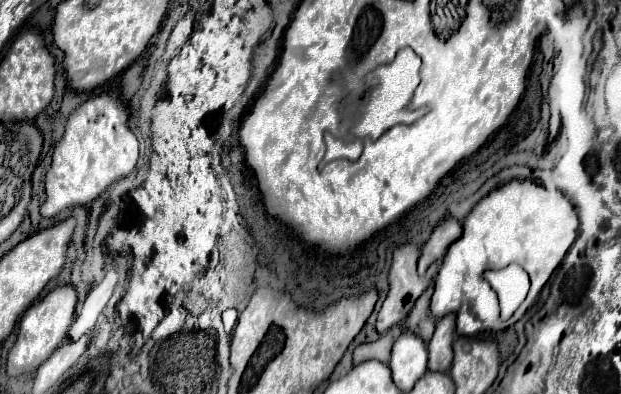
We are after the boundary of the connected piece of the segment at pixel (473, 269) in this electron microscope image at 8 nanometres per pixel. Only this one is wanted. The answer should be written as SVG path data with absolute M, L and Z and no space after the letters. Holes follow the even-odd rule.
M511 180L511 182L491 190L463 220L461 238L447 250L447 254L443 258L441 270L435 278L435 292L431 298L431 314L435 318L441 318L449 312L457 314L457 334L459 336L473 336L473 334L483 332L483 330L495 330L497 332L497 330L505 330L505 328L513 326L525 314L525 310L535 302L537 294L541 292L541 288L545 286L545 282L549 280L553 270L559 266L565 252L575 242L577 226L579 226L577 224L577 212L573 208L573 204L557 190L549 192L533 180ZM507 264L519 264L529 274L531 288L529 288L525 302L519 306L519 310L507 322L499 322L499 306L497 306L493 290L483 280L483 272L501 270Z

